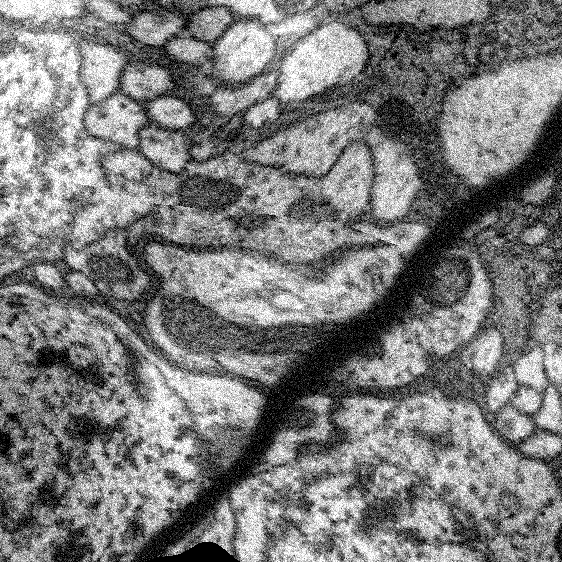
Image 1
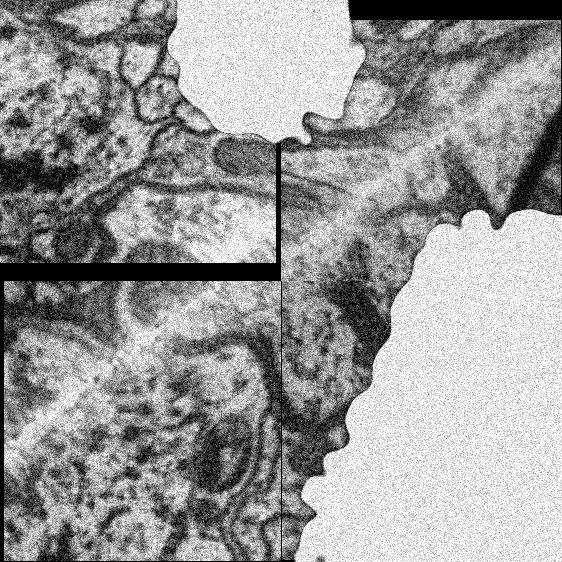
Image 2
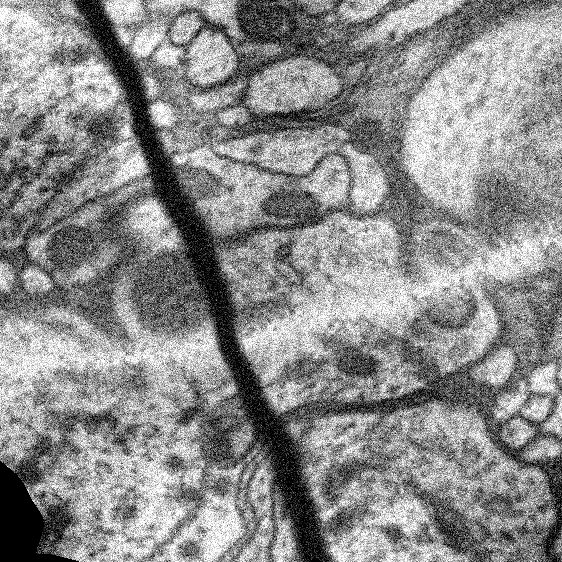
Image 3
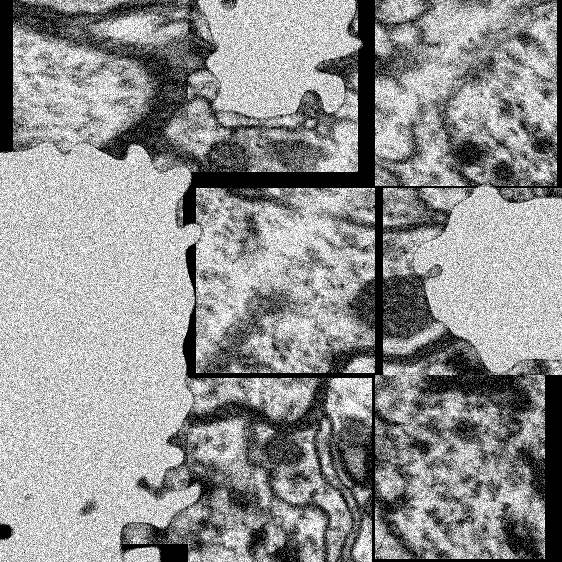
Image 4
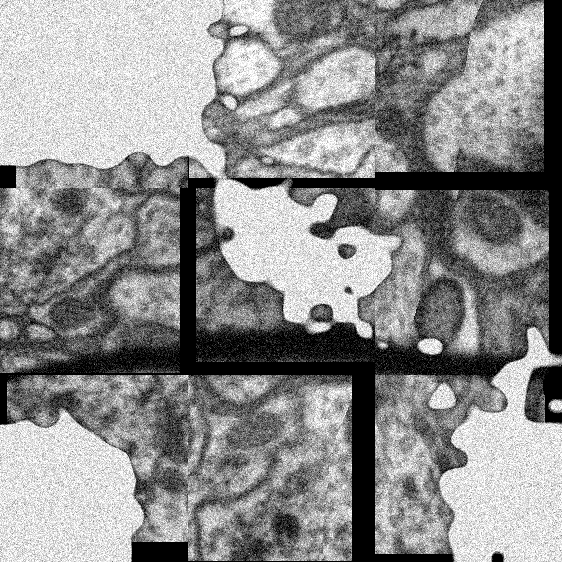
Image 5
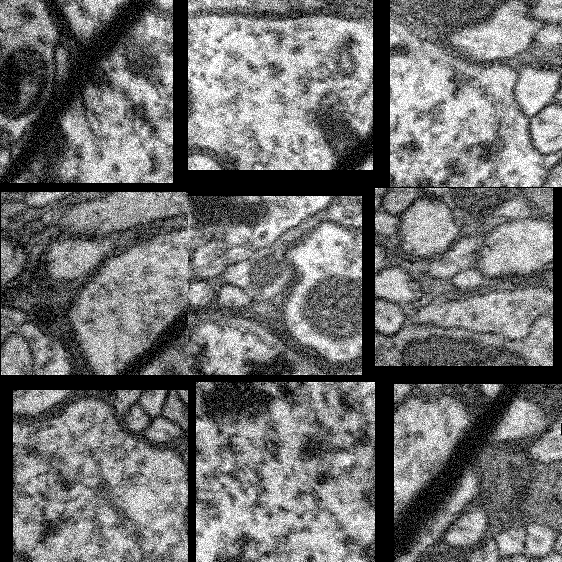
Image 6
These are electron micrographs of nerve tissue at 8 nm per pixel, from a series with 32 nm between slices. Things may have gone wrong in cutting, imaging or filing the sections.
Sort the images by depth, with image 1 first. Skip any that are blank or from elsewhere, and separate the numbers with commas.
1, 3, 5, 4, 2, 6

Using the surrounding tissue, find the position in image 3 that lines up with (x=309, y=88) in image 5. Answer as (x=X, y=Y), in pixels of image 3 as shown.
(x=262, y=91)

